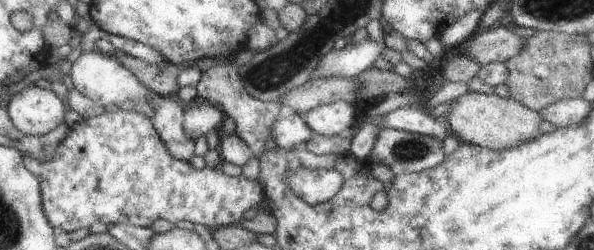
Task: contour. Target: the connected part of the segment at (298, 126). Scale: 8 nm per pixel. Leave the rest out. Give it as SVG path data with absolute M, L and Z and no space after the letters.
M294 113L287 118L278 118L272 126L272 138L281 147L286 149L296 148L299 144L306 143L312 135L308 124Z

